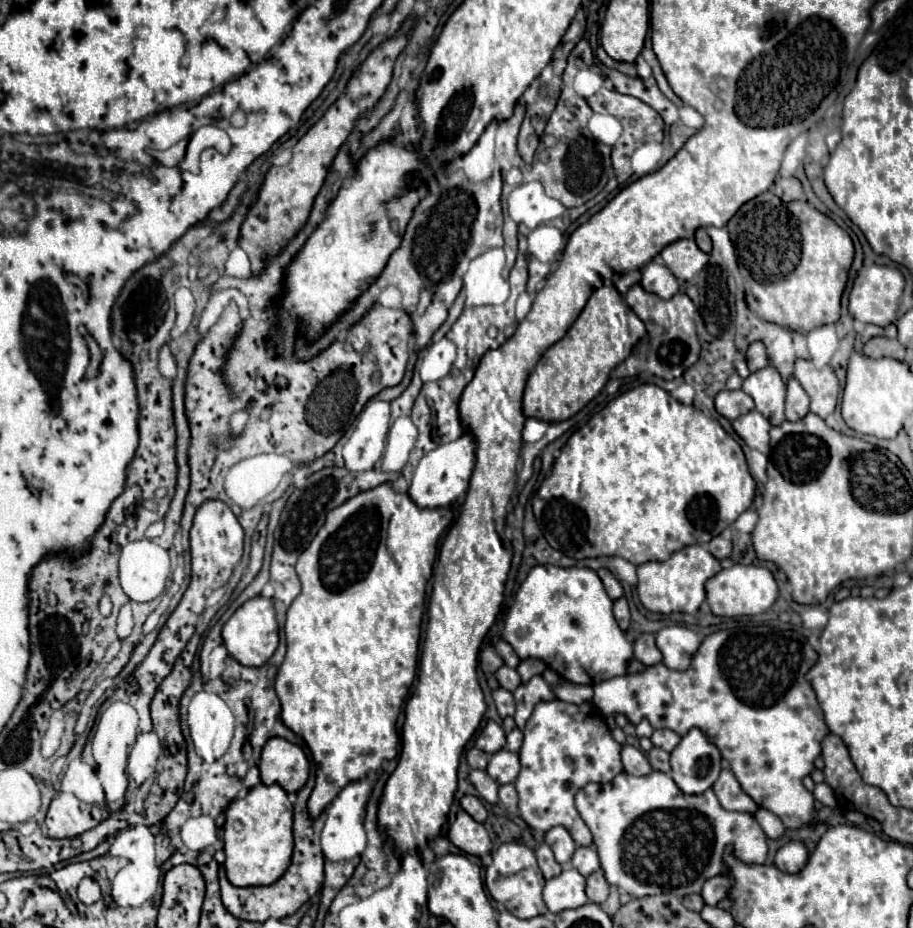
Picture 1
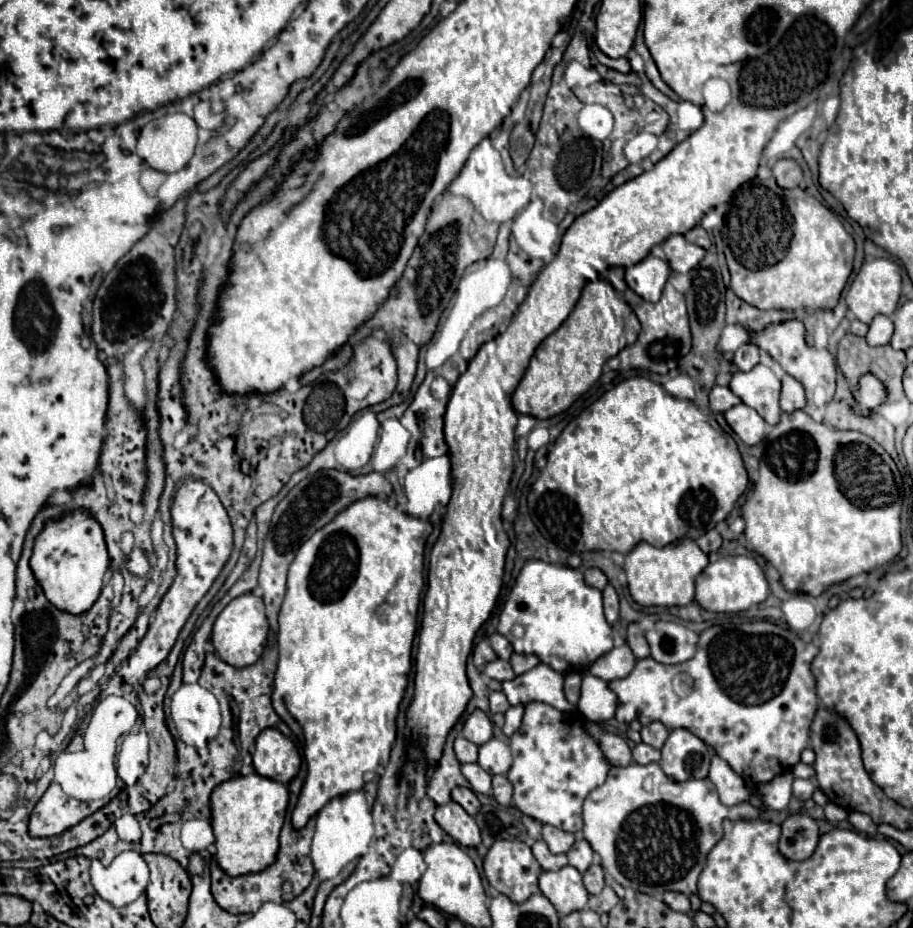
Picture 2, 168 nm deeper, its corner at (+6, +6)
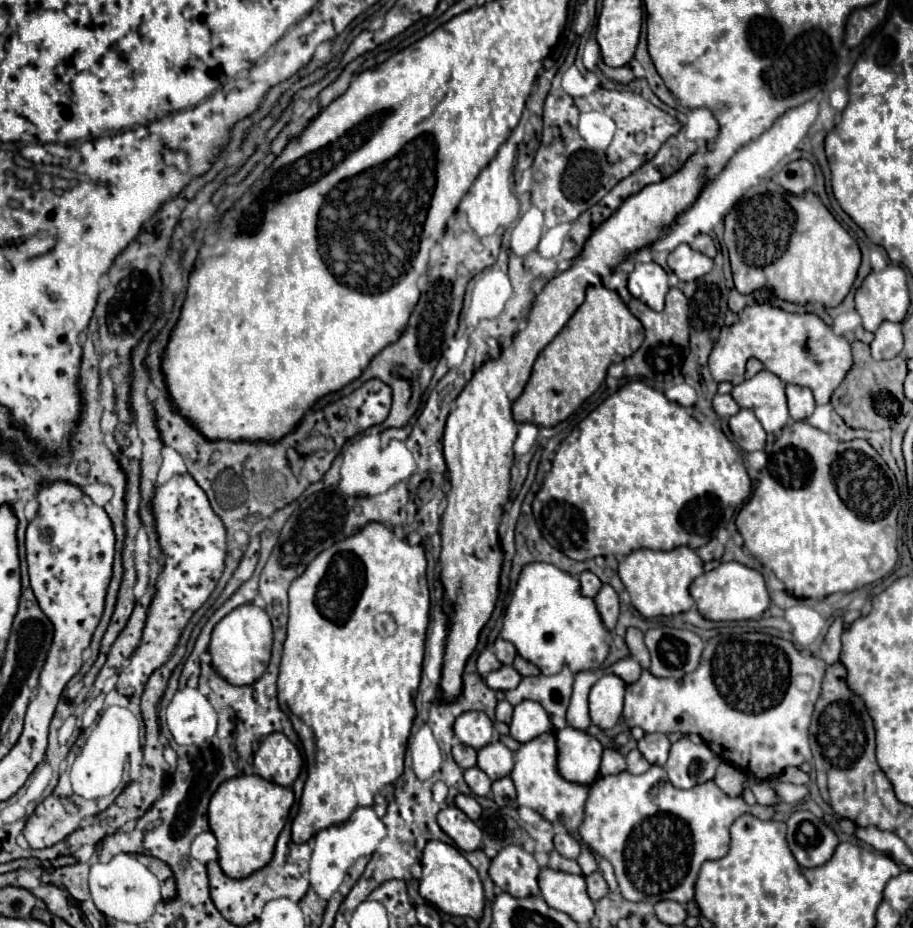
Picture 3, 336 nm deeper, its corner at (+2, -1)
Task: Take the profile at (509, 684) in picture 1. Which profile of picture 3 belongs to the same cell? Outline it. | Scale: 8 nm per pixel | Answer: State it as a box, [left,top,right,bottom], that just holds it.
[485,666,521,690]

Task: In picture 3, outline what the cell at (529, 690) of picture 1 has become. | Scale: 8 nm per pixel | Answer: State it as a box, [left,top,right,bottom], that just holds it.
[505,668,573,730]

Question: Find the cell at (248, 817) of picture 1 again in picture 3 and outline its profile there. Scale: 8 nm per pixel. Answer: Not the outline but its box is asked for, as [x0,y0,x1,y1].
[209,774,293,878]

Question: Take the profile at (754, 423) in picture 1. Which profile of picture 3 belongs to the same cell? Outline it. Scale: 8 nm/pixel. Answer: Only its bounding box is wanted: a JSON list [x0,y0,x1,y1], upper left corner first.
[729,408,767,452]

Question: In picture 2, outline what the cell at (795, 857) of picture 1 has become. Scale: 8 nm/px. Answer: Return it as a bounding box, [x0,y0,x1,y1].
[779,813,819,859]

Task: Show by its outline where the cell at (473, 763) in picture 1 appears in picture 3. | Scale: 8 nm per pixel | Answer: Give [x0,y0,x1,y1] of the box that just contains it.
[453,742,477,770]

